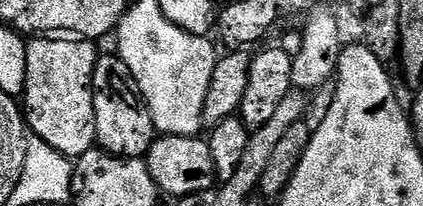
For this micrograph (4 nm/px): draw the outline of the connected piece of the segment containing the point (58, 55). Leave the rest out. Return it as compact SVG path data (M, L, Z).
M35 38L27 46L27 77L21 97L26 127L68 158L83 156L97 144L93 70L101 52L95 48L92 41L82 38Z

